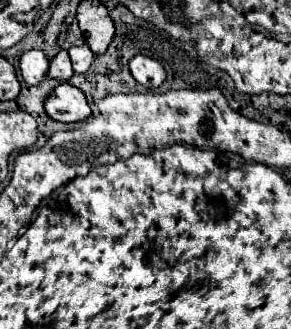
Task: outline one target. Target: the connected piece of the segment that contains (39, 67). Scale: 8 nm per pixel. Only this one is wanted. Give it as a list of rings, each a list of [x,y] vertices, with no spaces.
[[[41,49],[25,51],[21,55],[21,59],[19,59],[21,77],[29,85],[39,85],[43,81],[43,77],[47,77],[47,67],[49,67],[49,61],[47,61],[47,57],[45,57],[45,53]]]

